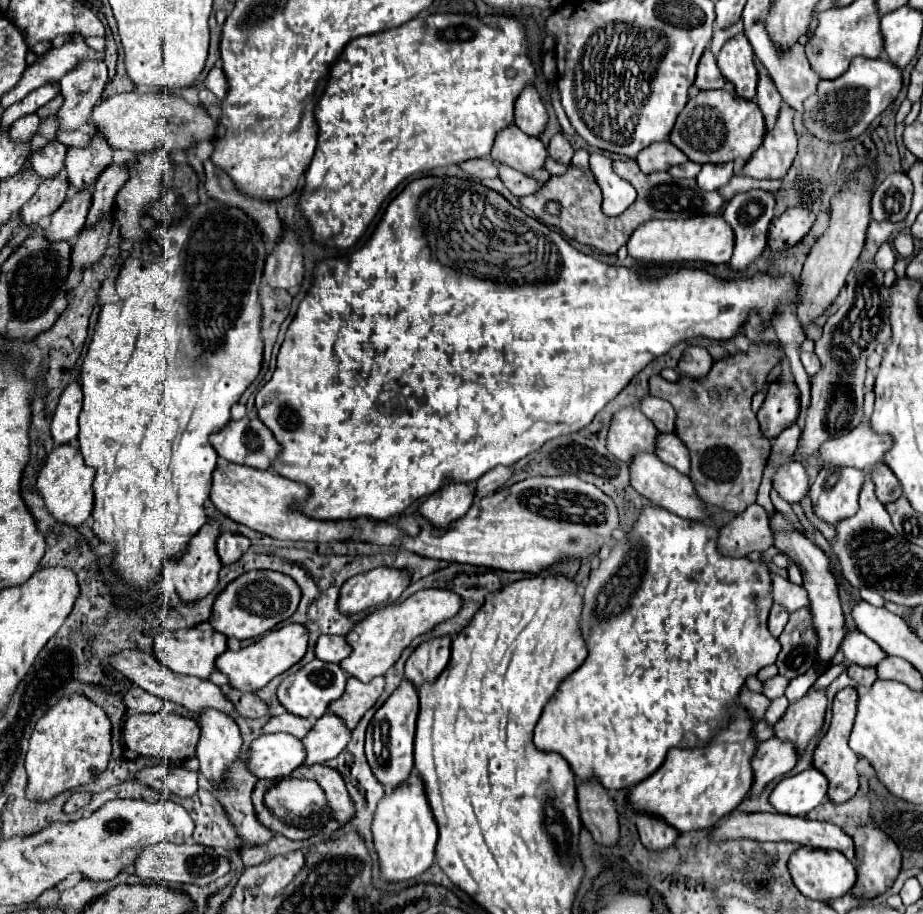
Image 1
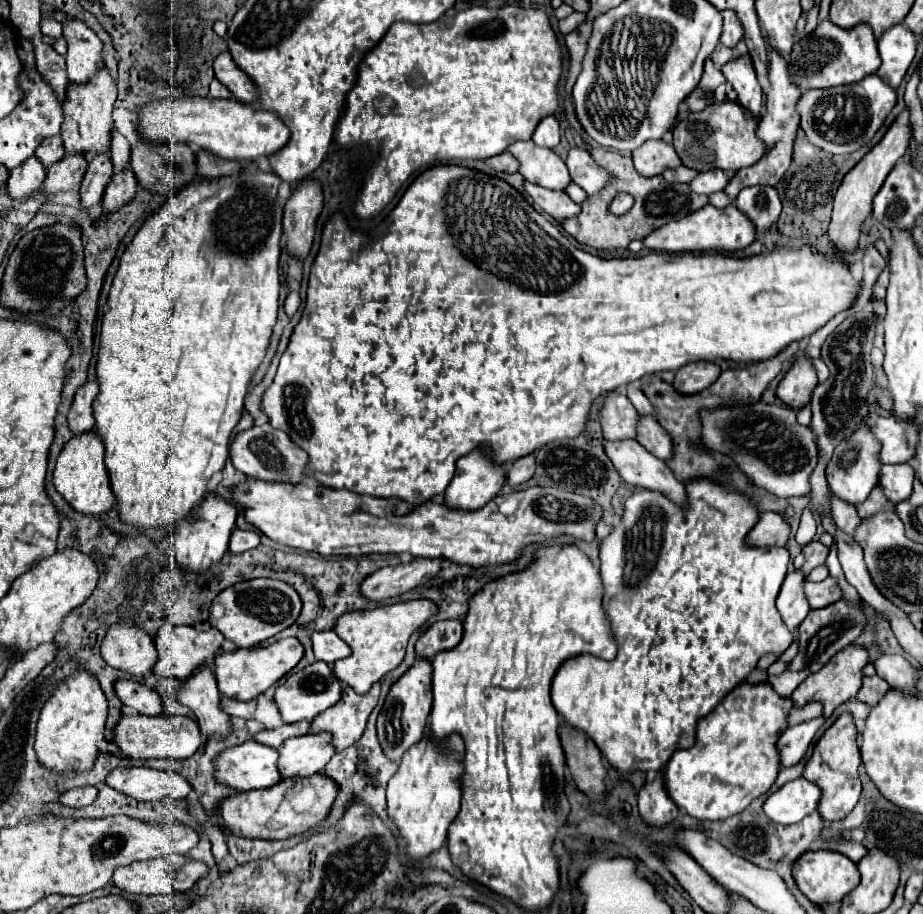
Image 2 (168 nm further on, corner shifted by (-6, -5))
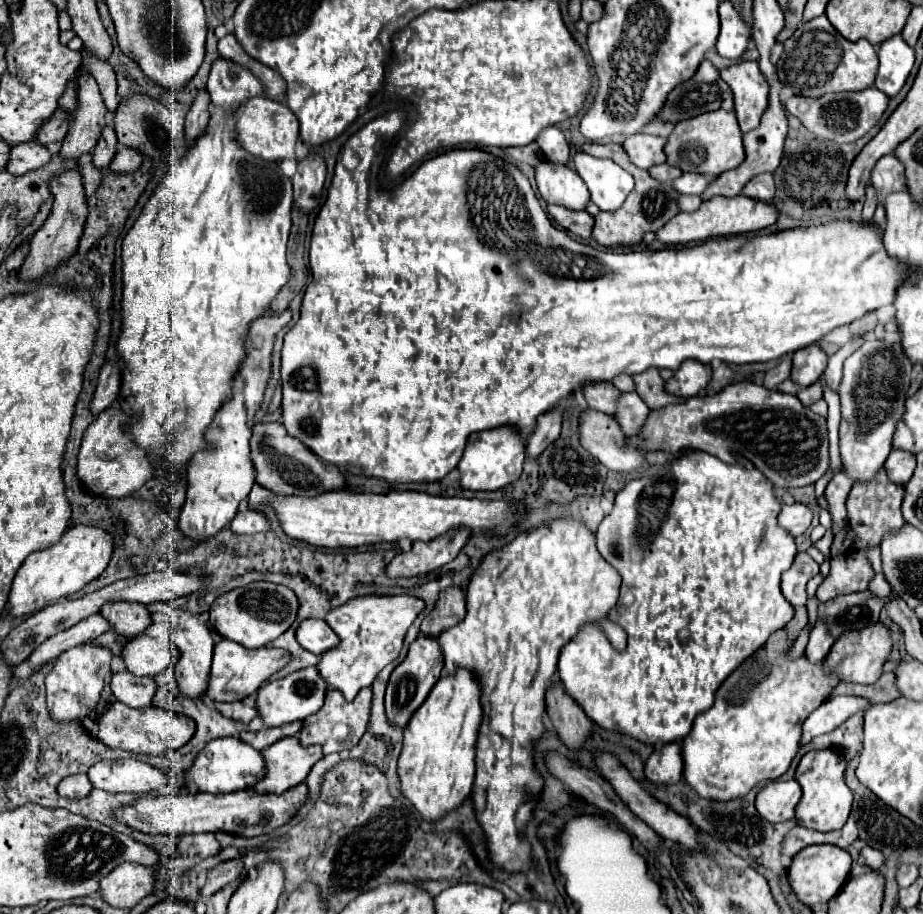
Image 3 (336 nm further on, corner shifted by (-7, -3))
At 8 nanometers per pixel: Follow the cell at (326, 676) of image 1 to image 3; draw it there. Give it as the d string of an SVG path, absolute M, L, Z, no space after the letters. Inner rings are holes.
M316 667L300 669L284 679L268 681L264 687L260 687L256 699L258 713L268 727L280 727L292 721L304 721L308 715L316 713L324 705L326 693L328 693L328 683L324 681L324 677L318 673Z

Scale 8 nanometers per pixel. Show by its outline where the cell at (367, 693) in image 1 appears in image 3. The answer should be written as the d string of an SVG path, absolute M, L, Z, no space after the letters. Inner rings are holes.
M364 687L364 691L360 691L360 695L354 701L346 701L342 691L330 689L328 699L324 701L324 707L320 707L318 713L304 719L304 725L302 725L302 731L300 731L300 743L304 747L322 745L324 755L344 751L344 749L352 749L360 741L360 737L364 735L364 731L368 727L372 697L374 697L372 687Z

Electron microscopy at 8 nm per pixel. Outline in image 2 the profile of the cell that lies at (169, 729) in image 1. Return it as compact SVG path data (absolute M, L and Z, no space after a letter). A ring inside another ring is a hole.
M123 715L113 729L113 743L127 755L135 759L155 759L155 757L171 757L171 759L187 759L201 745L201 733L197 721L189 717L173 717L173 715Z

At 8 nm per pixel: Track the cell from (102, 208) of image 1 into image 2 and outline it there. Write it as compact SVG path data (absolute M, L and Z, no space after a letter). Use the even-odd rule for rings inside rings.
M115 129L115 133L111 133L111 161L115 171L121 171L131 157L131 145L129 141Z

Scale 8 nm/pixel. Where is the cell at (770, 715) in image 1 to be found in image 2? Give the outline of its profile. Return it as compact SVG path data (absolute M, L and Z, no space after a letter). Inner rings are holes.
M801 669L801 671L783 671L781 675L773 675L773 679L775 679L775 683L773 683L773 687L775 687L775 691L781 695L791 695L795 689L797 689L797 685L807 677L807 675L811 675L811 671L809 669Z

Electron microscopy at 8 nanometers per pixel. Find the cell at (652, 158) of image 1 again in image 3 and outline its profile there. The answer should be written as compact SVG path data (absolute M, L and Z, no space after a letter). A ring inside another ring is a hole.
M634 135L624 141L624 149L630 155L630 161L640 167L640 169L650 169L654 165L666 163L664 155L664 137L654 137L654 135Z

